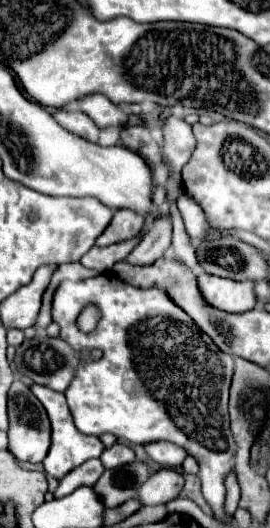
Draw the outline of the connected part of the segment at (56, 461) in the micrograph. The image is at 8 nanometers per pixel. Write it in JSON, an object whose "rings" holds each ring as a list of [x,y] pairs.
{"rings":[[[33,384],[31,390],[41,400],[41,404],[45,406],[45,410],[49,414],[49,420],[51,420],[51,428],[53,428],[51,448],[49,448],[47,458],[43,460],[43,466],[45,466],[47,474],[51,474],[53,478],[61,480],[67,472],[71,472],[73,468],[77,468],[85,460],[101,456],[101,452],[105,450],[105,446],[101,444],[101,440],[97,436],[87,436],[87,434],[83,434],[83,432],[77,430],[77,426],[73,424],[71,410],[69,410],[69,406],[65,402],[65,394],[63,392],[55,392],[55,390],[49,390],[47,386],[39,386],[39,384]]]}

